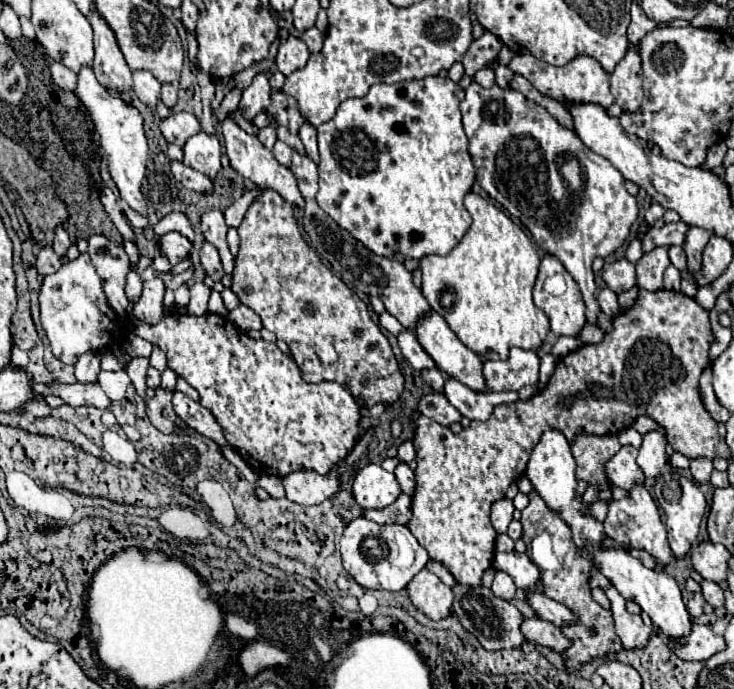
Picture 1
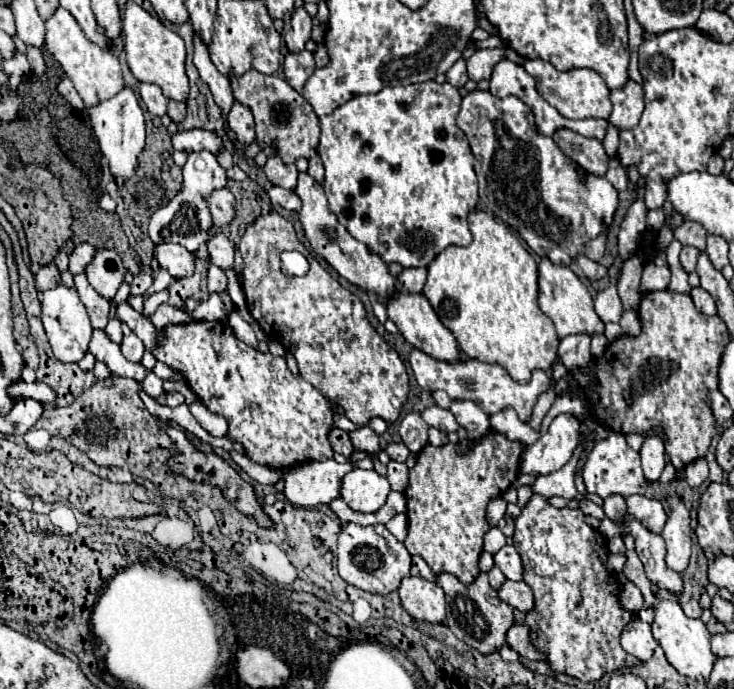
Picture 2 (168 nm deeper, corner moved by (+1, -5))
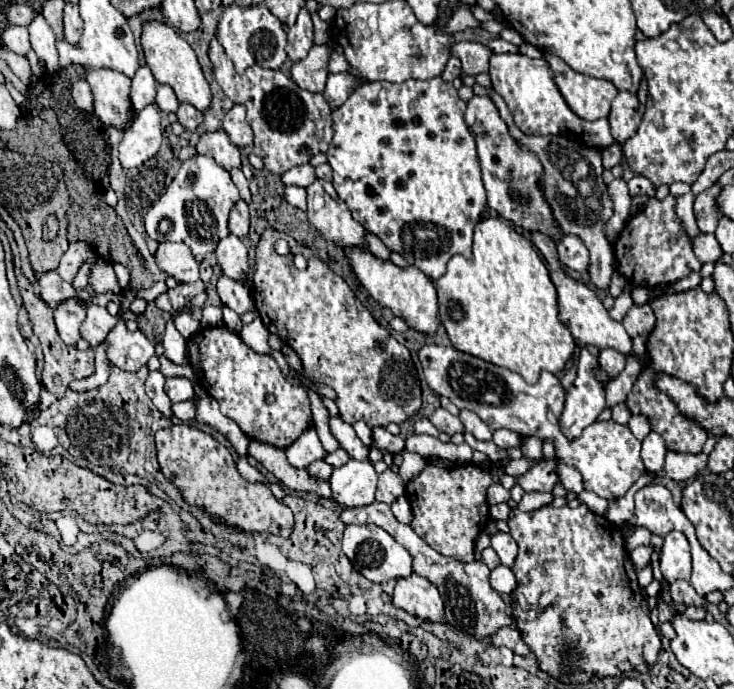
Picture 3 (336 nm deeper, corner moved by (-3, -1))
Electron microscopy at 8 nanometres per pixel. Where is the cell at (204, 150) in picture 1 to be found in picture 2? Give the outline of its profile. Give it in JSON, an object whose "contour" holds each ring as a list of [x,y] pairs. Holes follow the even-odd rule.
{"contour":[[[202,150],[202,152],[188,154],[182,174],[184,174],[184,190],[180,194],[176,194],[168,206],[162,206],[160,210],[156,210],[152,214],[150,224],[148,224],[148,234],[154,244],[176,242],[176,244],[182,244],[184,248],[188,248],[190,252],[196,252],[198,246],[208,240],[208,230],[212,226],[212,216],[206,206],[206,198],[212,190],[226,186],[226,172],[218,164],[218,160],[212,152]],[[168,224],[172,224],[172,226],[168,226]]]}

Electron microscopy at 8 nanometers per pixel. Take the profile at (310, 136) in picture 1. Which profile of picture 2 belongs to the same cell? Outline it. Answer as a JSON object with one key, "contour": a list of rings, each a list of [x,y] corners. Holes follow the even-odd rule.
{"contour":[[[314,154],[314,156],[310,158],[308,174],[310,174],[312,178],[316,178],[318,182],[322,182],[322,180],[324,180],[324,166],[322,166],[322,160],[320,160],[320,156],[318,156],[318,154]]]}

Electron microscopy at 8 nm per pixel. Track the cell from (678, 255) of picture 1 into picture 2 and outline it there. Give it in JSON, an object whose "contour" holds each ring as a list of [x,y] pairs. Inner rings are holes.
{"contour":[[[684,246],[682,248],[682,252],[680,252],[680,266],[684,268],[684,272],[694,272],[698,254],[700,254],[698,248],[692,248],[692,246]]]}

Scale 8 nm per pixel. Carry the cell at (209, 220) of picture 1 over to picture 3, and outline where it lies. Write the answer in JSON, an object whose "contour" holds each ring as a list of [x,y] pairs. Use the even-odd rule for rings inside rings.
{"contour":[[[234,234],[226,236],[216,248],[216,258],[222,268],[222,274],[226,274],[236,282],[246,280],[250,272],[250,262],[248,262],[248,248],[240,238],[234,238]]]}

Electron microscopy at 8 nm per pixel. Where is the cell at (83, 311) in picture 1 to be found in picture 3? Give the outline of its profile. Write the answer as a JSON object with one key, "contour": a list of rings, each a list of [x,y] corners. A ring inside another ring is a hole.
{"contour":[[[76,300],[64,302],[54,310],[54,320],[60,338],[68,346],[76,346],[76,340],[80,338],[80,326],[86,318],[86,308],[80,306]]]}

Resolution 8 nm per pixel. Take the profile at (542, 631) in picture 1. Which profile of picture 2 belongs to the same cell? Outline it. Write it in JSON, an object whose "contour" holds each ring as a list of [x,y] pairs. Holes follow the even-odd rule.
{"contour":[[[514,624],[508,634],[506,634],[506,642],[510,648],[514,648],[520,656],[528,658],[528,660],[546,660],[546,654],[540,652],[532,640],[530,640],[530,628],[524,624]]]}

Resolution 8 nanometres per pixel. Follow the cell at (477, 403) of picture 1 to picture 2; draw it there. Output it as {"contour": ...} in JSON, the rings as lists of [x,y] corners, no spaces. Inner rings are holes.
{"contour":[[[452,400],[450,412],[456,416],[458,424],[466,428],[470,440],[478,440],[490,432],[490,416],[470,400]]]}

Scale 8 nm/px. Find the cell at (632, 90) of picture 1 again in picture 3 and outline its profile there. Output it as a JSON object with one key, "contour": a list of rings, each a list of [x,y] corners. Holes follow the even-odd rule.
{"contour":[[[618,92],[618,96],[612,102],[612,110],[608,114],[608,122],[616,142],[624,144],[628,138],[636,134],[642,114],[644,114],[644,106],[638,102],[636,94]]]}

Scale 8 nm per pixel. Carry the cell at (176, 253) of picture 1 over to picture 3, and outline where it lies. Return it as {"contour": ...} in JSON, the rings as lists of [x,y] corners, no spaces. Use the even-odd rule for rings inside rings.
{"contour":[[[162,242],[154,254],[156,264],[162,272],[172,276],[176,282],[196,282],[198,280],[198,262],[190,254],[186,244]]]}

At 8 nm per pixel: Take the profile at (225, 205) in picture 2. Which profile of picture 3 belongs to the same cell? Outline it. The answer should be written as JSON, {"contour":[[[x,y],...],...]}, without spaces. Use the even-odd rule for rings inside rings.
{"contour":[[[244,200],[234,204],[234,210],[230,212],[230,232],[236,234],[238,238],[246,238],[250,230],[250,216],[248,216],[248,204]]]}

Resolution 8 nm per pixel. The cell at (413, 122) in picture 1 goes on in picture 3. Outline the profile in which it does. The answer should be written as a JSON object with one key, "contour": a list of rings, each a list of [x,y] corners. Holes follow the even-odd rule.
{"contour":[[[430,78],[430,80],[406,80],[400,84],[392,82],[370,82],[364,86],[358,86],[350,98],[332,112],[334,120],[334,138],[328,148],[328,164],[334,170],[334,188],[338,196],[350,206],[354,220],[362,222],[362,226],[376,234],[390,250],[400,252],[412,266],[420,268],[430,280],[438,280],[446,272],[446,264],[454,254],[470,254],[472,250],[472,232],[474,226],[478,224],[484,208],[486,208],[486,190],[482,186],[482,176],[480,176],[480,166],[478,166],[478,156],[476,156],[476,142],[464,122],[464,110],[466,102],[458,98],[458,90],[452,86],[452,82],[444,82],[442,78]]]}

